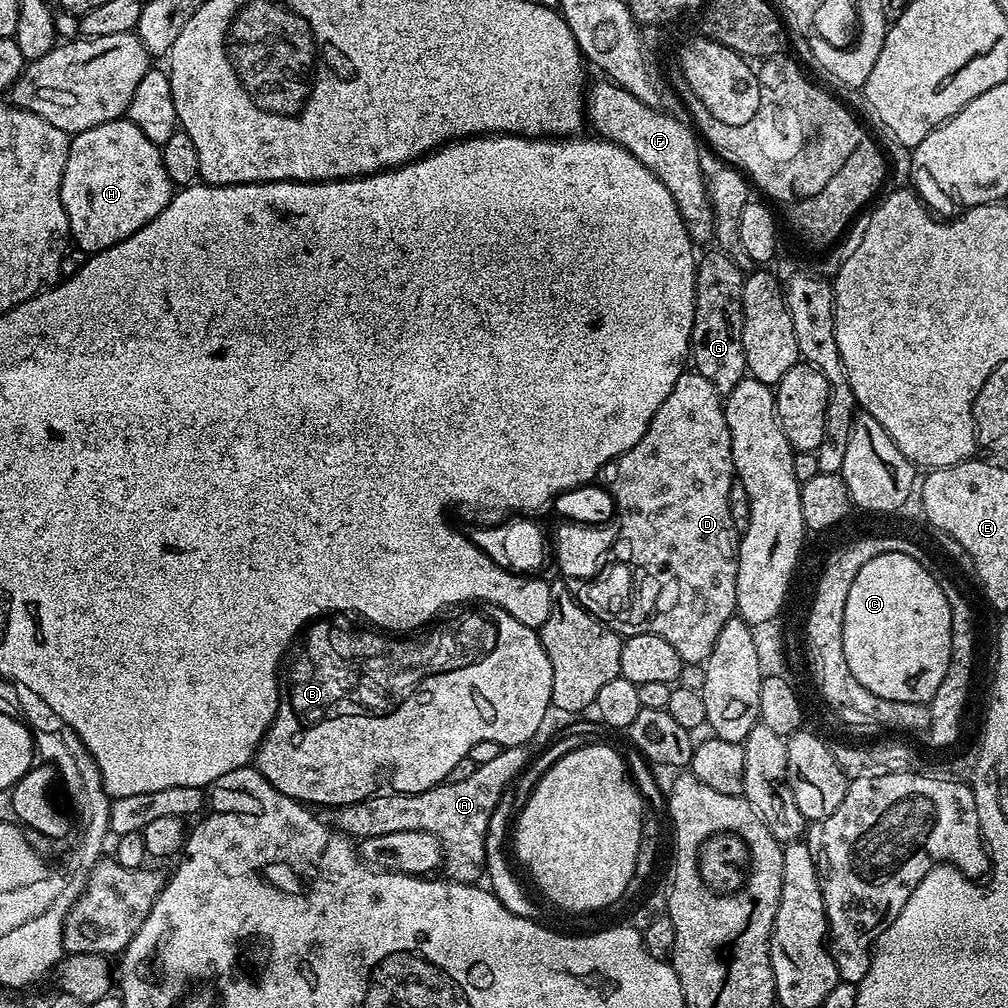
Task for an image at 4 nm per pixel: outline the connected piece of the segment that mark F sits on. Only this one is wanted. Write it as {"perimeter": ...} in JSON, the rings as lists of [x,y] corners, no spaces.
{"perimeter":[[[600,78],[600,81],[593,88],[591,85],[586,96],[586,114],[590,119],[590,124],[593,124],[600,131],[597,133],[603,139],[620,144],[626,150],[630,150],[630,154],[634,154],[637,163],[643,165],[645,171],[649,172],[660,183],[660,187],[667,190],[669,196],[674,198],[676,210],[682,214],[684,224],[687,226],[693,241],[711,241],[714,236],[714,205],[712,199],[708,197],[708,182],[704,175],[702,155],[700,156],[700,148],[696,145],[697,133],[687,123],[684,125],[682,121],[675,120],[674,117],[659,112],[660,110],[659,107],[634,98],[634,94],[627,92],[621,84],[613,84],[607,78]]]}

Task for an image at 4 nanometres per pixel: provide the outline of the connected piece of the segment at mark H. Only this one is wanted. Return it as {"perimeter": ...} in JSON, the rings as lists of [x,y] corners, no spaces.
{"perimeter":[[[121,118],[118,120],[111,120],[108,123],[103,123],[100,126],[91,127],[90,130],[75,133],[73,138],[69,141],[66,168],[63,171],[62,186],[60,193],[62,194],[63,209],[66,210],[68,229],[71,241],[76,243],[85,251],[86,254],[93,252],[100,252],[103,249],[108,249],[112,246],[110,242],[110,220],[142,220],[142,208],[160,208],[167,210],[174,195],[175,184],[166,172],[165,163],[162,162],[160,152],[161,147],[150,142],[150,138],[146,138],[142,130],[133,124],[132,120]]]}

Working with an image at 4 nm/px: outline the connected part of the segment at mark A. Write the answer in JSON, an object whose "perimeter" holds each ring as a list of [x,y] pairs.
{"perimeter":[[[527,747],[501,748],[498,758],[490,762],[482,762],[476,765],[474,774],[462,782],[450,782],[436,784],[425,792],[406,792],[403,794],[377,794],[366,798],[357,804],[345,804],[337,807],[334,824],[339,831],[349,838],[363,838],[365,836],[377,836],[378,834],[390,834],[402,830],[424,830],[435,832],[440,845],[444,847],[444,863],[442,865],[447,879],[457,880],[459,884],[476,884],[485,875],[486,846],[484,839],[488,833],[488,823],[494,813],[501,807],[500,795],[508,783],[515,781],[523,773],[530,763],[530,752]]]}

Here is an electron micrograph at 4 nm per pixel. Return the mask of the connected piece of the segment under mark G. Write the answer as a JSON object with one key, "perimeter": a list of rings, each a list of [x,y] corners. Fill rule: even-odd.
{"perimeter":[[[711,250],[699,257],[696,265],[696,309],[694,310],[694,322],[692,323],[692,343],[690,345],[690,360],[695,371],[702,374],[712,383],[722,394],[734,390],[738,382],[746,376],[746,358],[742,350],[742,290],[744,289],[745,269],[740,269],[741,265],[727,256],[725,252]]]}

